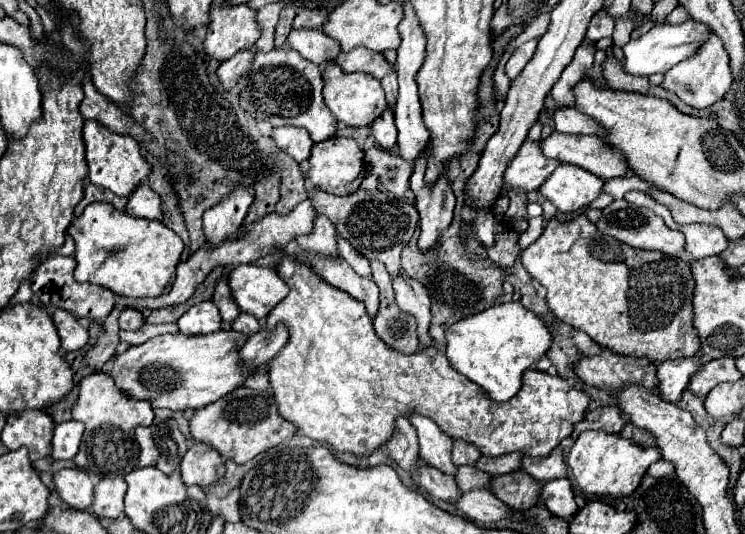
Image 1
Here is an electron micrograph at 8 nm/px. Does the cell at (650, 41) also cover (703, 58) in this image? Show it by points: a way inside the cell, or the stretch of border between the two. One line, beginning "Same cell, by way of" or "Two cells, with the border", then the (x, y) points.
Two cells, with the border (665, 75), (665, 72), (668, 72), (673, 66), (692, 56), (701, 47), (701, 44), (707, 40), (709, 34), (712, 33)

